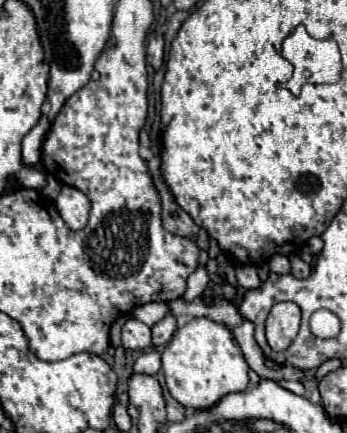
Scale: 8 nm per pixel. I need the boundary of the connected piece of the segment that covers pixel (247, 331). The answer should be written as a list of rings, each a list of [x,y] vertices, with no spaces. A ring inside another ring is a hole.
[[[244,320],[240,326],[234,326],[232,328],[232,334],[234,338],[238,340],[242,352],[244,352],[244,358],[248,362],[248,366],[260,376],[260,378],[270,378],[270,380],[280,380],[280,374],[278,372],[272,372],[268,368],[264,368],[264,364],[260,364],[260,346],[254,338],[254,324],[250,320]]]

